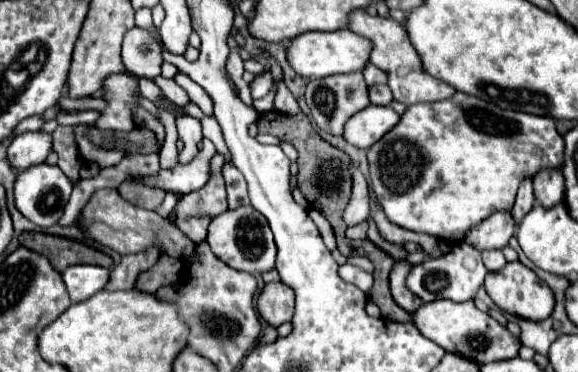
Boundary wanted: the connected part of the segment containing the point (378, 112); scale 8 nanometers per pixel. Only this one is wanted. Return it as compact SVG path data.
M368 105L346 121L344 139L358 149L368 149L384 133L388 133L398 123L398 119L400 115L392 107Z

